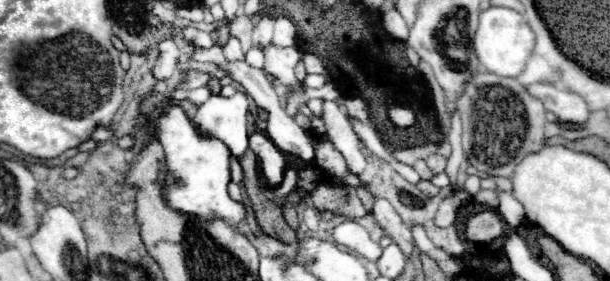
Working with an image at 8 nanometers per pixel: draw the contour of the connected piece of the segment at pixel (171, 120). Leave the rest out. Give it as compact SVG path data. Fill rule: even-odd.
M162 102L162 114L156 116L156 130L160 132L160 144L164 146L168 160L168 182L166 182L166 200L178 212L188 212L198 218L222 218L230 224L238 224L244 220L244 206L234 202L226 186L230 182L228 158L230 150L224 142L200 134L186 118L180 106L172 106L170 102ZM182 180L182 184L176 184Z

